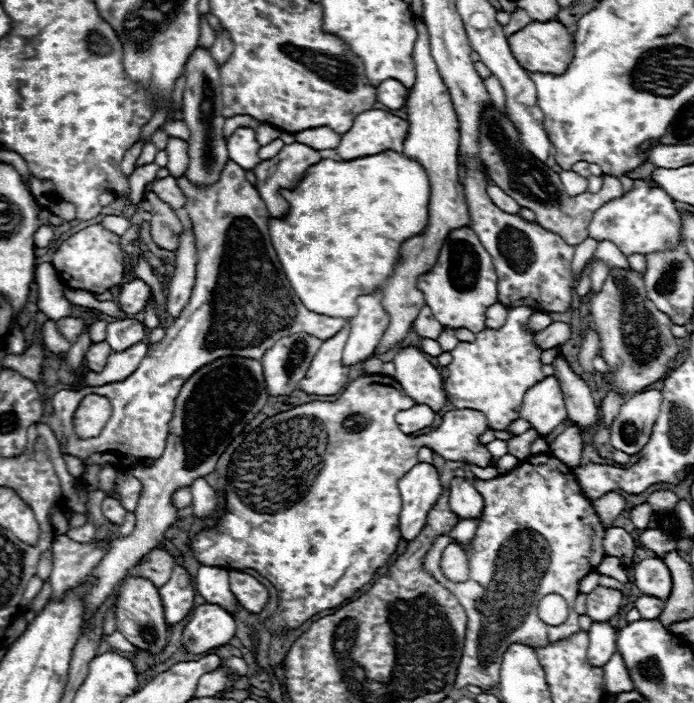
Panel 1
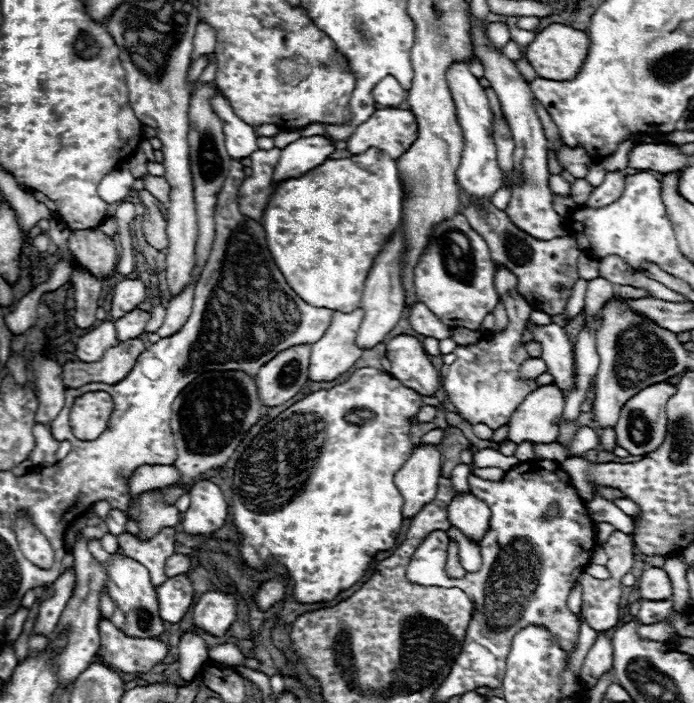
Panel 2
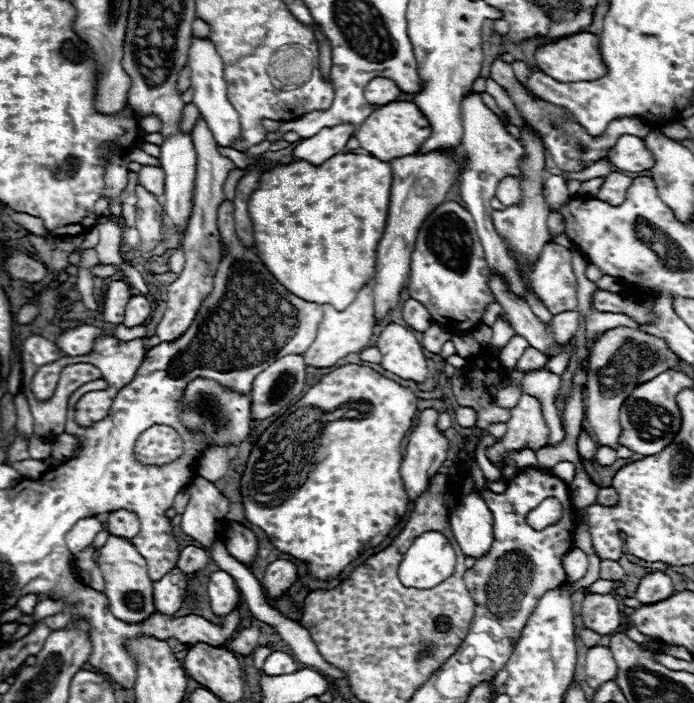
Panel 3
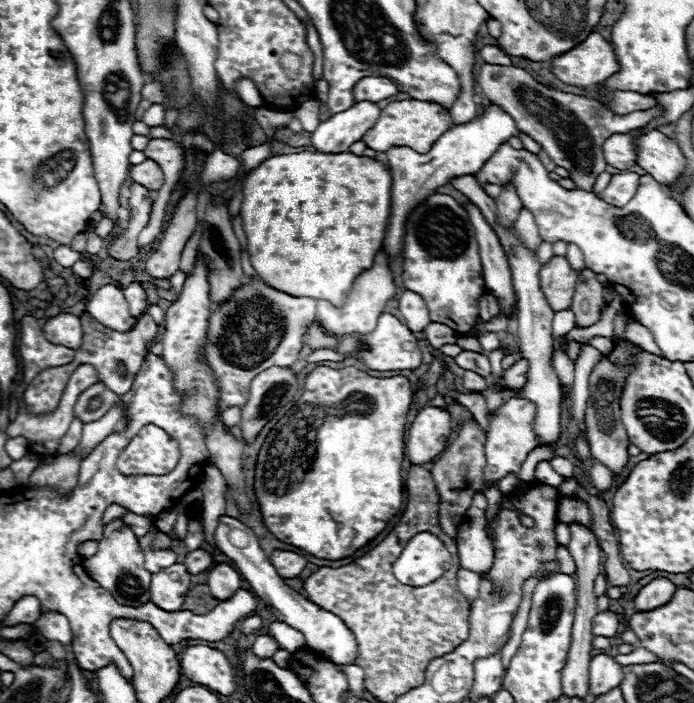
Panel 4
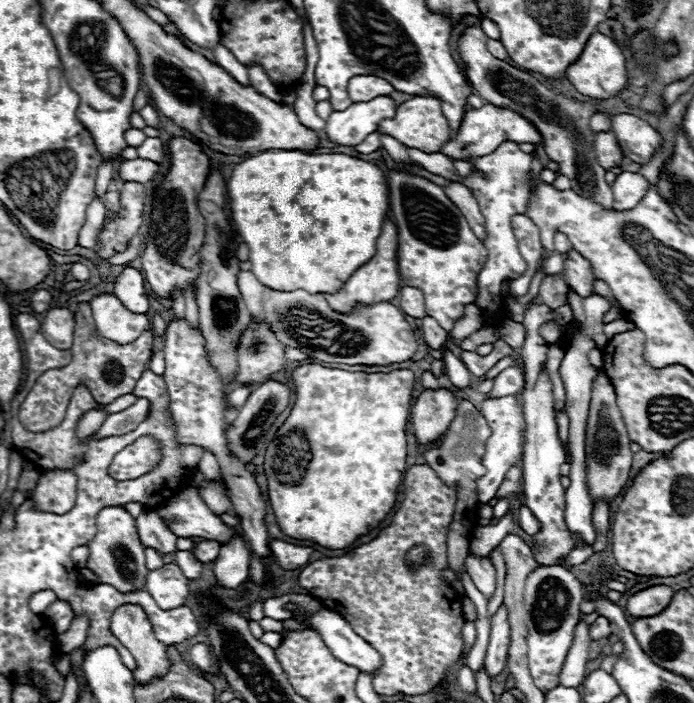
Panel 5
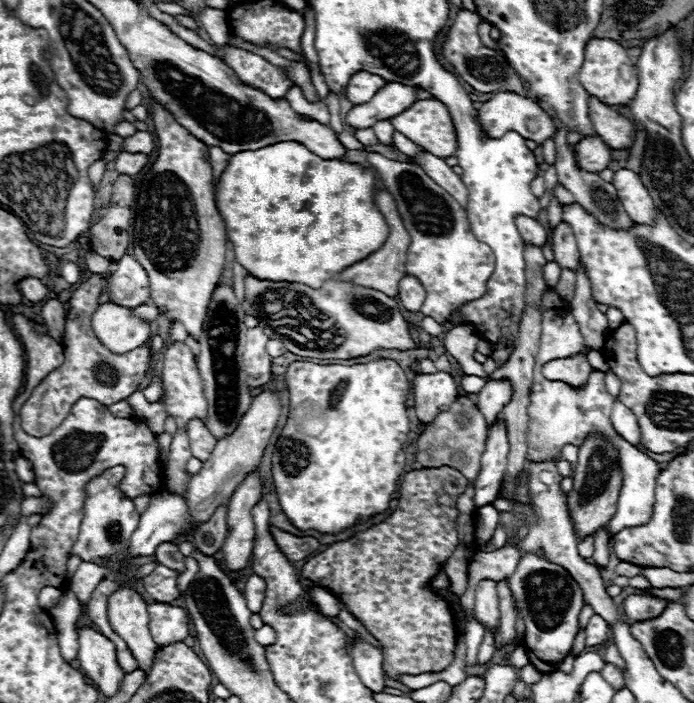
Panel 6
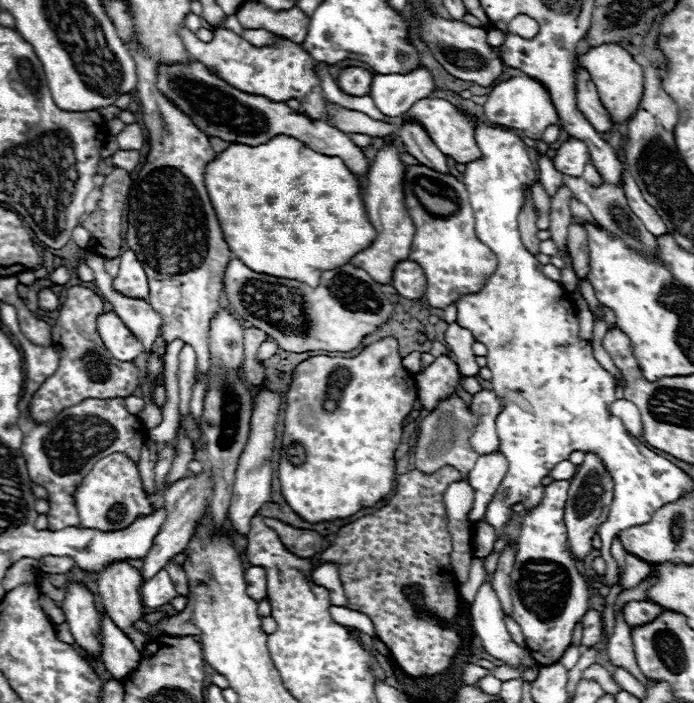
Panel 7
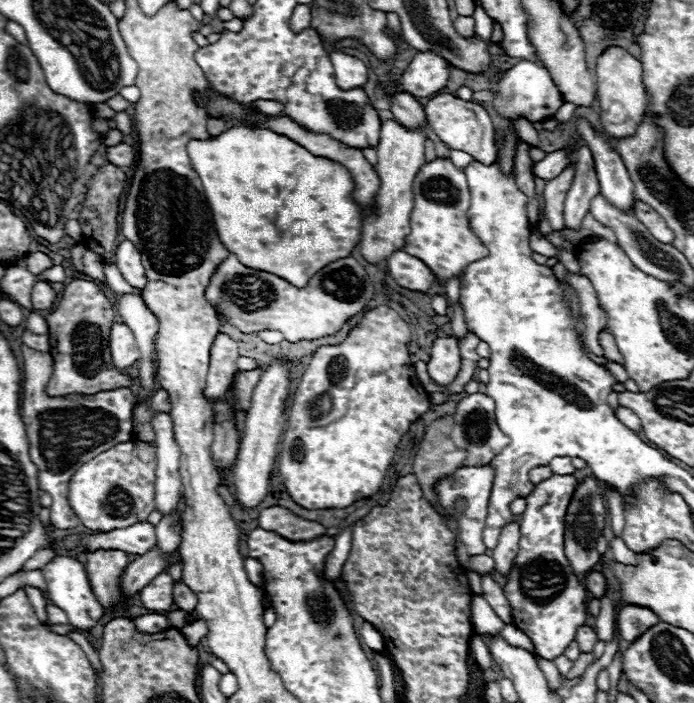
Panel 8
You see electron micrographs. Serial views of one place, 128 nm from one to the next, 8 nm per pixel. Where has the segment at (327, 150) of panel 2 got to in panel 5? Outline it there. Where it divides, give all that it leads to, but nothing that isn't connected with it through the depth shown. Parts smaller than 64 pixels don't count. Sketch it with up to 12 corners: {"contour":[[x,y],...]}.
{"contour":[[390,96],[334,110],[326,136],[356,146],[398,106]]}

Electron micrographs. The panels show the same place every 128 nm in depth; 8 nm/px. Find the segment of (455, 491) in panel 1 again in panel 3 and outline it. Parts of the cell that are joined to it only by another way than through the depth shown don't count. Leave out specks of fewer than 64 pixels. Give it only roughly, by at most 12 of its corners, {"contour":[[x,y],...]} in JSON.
{"contour":[[478,490],[460,498],[450,526],[466,556],[492,546],[492,512]]}

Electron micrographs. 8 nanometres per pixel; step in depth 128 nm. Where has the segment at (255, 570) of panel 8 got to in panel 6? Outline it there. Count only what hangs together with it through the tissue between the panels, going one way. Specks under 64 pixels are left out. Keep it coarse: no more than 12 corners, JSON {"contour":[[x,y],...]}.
{"contour":[[250,574],[244,596],[252,612],[260,612],[266,582]]}

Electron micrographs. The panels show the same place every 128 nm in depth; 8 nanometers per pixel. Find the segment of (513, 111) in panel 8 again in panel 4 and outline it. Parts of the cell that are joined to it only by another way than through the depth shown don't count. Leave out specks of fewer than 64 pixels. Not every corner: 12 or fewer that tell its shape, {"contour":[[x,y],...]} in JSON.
{"contour":[[498,106],[442,134],[428,154],[392,146],[388,256],[408,212],[454,176],[478,172],[508,138]]}

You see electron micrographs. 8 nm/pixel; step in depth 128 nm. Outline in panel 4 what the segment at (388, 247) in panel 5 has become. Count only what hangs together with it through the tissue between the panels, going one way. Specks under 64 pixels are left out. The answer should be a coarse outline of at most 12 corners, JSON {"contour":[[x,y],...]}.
{"contour":[[386,250],[354,280],[342,308],[318,300],[338,336],[372,332],[396,294]]}

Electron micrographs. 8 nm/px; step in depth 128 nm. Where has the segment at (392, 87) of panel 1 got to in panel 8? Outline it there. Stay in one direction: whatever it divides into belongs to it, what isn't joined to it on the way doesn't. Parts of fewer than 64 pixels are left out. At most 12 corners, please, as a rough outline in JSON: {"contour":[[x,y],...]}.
{"contour":[[332,50],[336,84],[366,84],[368,68],[360,58]]}

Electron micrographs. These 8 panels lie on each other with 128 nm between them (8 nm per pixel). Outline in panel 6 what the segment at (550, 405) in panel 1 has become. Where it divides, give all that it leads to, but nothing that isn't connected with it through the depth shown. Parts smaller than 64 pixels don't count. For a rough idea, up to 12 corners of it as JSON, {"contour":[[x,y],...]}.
{"contour":[[496,420],[480,474],[474,480],[474,506],[496,500],[506,472],[508,436]]}

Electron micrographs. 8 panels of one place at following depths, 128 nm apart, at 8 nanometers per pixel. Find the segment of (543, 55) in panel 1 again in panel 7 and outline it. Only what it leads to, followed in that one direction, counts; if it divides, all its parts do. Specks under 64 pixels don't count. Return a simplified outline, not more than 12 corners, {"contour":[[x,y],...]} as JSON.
{"contour":[[618,44],[580,56],[612,122],[636,114],[642,66]]}

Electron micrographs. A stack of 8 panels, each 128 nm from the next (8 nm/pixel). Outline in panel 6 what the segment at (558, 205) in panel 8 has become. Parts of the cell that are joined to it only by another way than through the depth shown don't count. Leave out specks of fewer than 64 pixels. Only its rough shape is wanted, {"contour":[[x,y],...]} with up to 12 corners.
{"contour":[[568,222],[554,228],[554,260],[576,270],[578,246]]}

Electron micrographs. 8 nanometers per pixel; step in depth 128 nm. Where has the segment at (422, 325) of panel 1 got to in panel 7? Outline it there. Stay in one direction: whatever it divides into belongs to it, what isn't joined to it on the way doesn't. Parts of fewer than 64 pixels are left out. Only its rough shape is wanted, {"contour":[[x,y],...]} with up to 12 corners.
{"contour":[[402,260],[392,286],[408,300],[426,290],[426,276],[414,260]]}

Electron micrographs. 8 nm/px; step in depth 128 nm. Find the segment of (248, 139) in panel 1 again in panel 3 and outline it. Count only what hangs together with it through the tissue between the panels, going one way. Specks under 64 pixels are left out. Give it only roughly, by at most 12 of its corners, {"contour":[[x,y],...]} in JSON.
{"contour":[[190,36],[192,102],[220,146],[240,136],[222,58],[210,38]]}

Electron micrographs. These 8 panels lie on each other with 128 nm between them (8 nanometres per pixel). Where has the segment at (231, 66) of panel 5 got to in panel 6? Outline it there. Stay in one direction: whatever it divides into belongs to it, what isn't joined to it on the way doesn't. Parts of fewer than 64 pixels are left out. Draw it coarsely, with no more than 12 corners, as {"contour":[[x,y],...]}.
{"contour":[[208,8],[198,24],[210,40],[226,44],[226,12]]}

